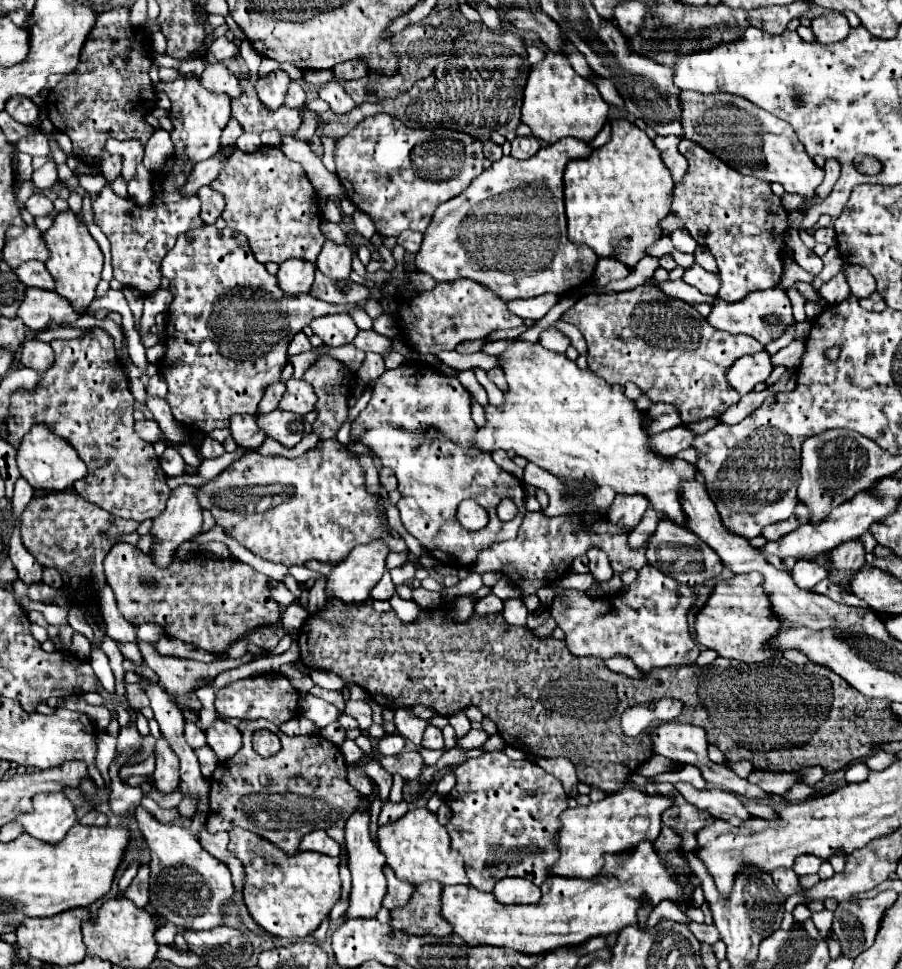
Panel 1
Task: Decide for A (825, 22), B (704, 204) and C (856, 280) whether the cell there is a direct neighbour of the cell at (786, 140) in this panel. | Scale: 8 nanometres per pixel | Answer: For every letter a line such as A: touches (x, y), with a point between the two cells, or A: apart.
A: apart
B: touches (723, 161)
C: apart

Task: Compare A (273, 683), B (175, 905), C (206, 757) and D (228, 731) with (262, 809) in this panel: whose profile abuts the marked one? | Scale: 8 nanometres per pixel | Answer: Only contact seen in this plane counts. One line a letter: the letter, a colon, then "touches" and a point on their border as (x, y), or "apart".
A: touches (261, 718)
B: touches (208, 811)
C: touches (213, 771)
D: touches (238, 748)

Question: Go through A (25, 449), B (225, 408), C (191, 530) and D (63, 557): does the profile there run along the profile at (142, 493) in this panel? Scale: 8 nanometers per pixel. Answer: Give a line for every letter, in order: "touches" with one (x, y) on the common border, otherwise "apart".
A: touches (67, 442)
B: apart
C: touches (163, 507)
D: touches (103, 508)

